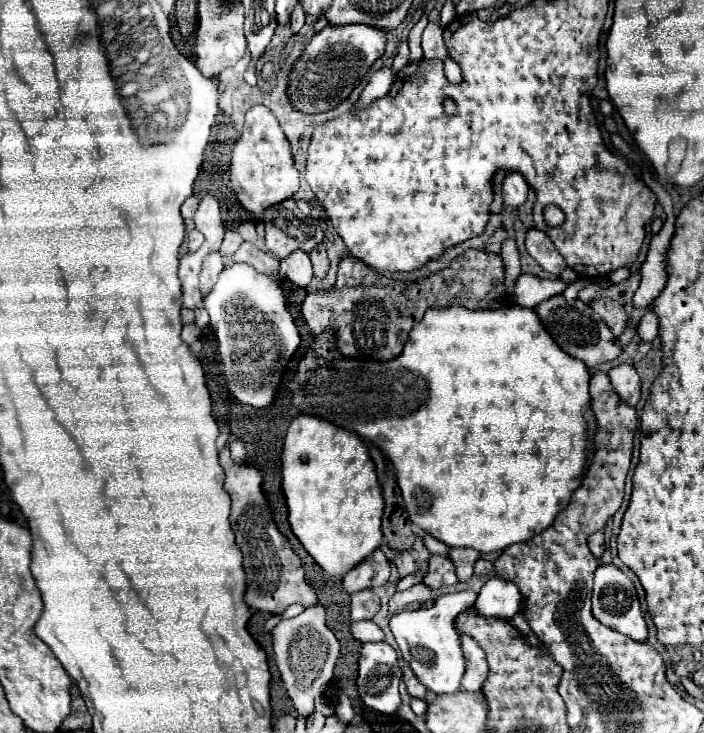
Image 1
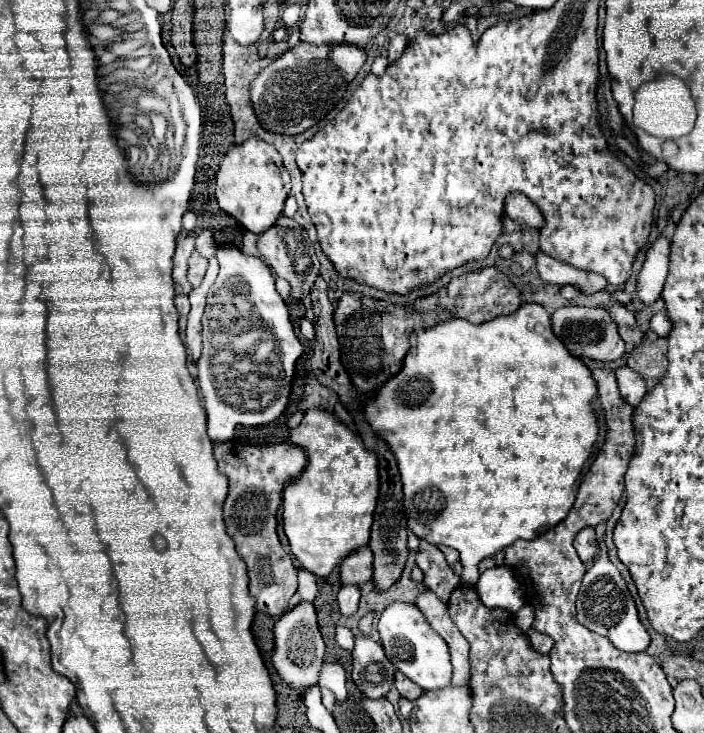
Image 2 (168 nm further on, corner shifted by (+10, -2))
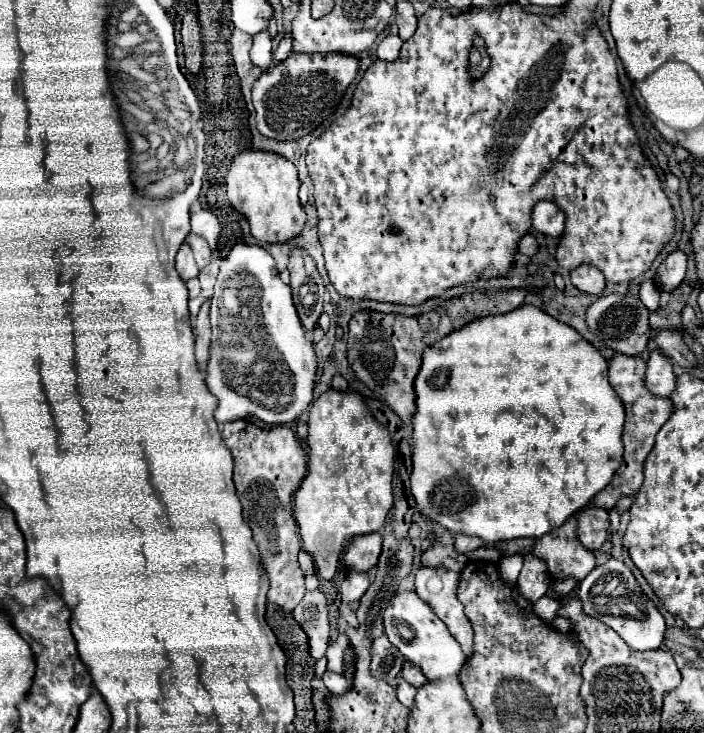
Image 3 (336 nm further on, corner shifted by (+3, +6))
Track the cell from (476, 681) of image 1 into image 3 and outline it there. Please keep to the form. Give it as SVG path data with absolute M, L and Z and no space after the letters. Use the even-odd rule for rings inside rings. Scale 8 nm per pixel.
M420 567L416 573L416 593L444 621L454 639L462 645L466 657L472 655L472 625L464 615L462 603L456 599L458 573L444 567Z

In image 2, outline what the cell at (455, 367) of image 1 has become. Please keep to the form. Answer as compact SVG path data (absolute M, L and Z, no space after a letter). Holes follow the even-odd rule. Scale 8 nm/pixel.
M523 303L515 313L501 315L485 323L469 323L465 319L451 319L445 323L437 323L431 329L417 329L411 333L411 347L403 359L403 367L399 373L395 373L391 379L387 379L383 385L379 385L371 393L359 393L359 397L365 399L363 403L363 417L373 427L377 437L381 437L393 451L401 483L403 483L403 505L405 505L405 517L409 523L409 529L423 541L433 545L447 545L459 551L461 563L465 571L461 573L461 581L465 585L475 585L479 579L477 563L485 557L495 555L495 551L501 551L503 547L511 545L517 539L535 539L543 531L551 529L559 521L563 521L573 507L577 487L583 479L581 471L585 463L593 455L593 445L599 439L599 425L603 425L602 409L597 399L597 387L595 381L587 369L587 365L573 357L557 337L553 337L553 331L549 329L549 313L539 303Z

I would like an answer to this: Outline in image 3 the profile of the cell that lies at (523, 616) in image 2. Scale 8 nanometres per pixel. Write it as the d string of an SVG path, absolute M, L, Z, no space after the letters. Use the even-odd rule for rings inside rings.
M544 595L542 599L538 599L534 603L534 609L536 609L536 615L544 621L554 621L558 617L558 609L560 609L560 601Z

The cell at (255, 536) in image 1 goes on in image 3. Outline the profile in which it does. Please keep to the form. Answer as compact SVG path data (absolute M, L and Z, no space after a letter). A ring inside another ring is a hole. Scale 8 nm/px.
M230 421L222 425L222 437L234 457L234 483L238 499L244 507L254 541L270 573L268 601L292 611L304 597L304 573L298 565L300 537L292 515L292 493L306 475L306 453L290 427L274 427L264 431L250 421Z

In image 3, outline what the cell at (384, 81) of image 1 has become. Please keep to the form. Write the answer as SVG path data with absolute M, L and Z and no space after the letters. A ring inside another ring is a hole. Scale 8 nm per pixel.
M388 35L380 45L378 45L378 57L382 61L396 61L400 57L400 47L402 47L402 39L398 35Z

